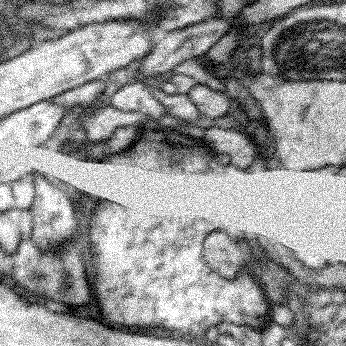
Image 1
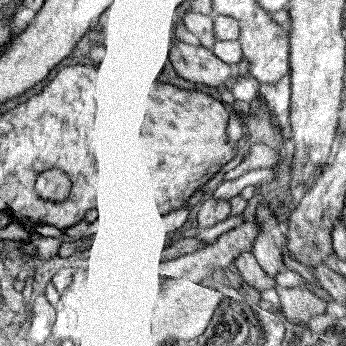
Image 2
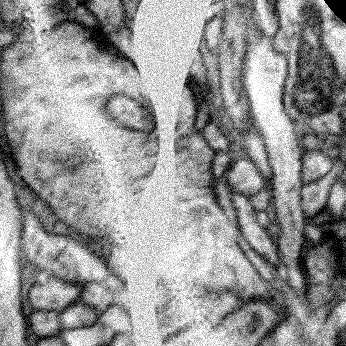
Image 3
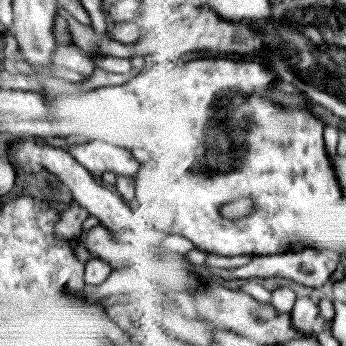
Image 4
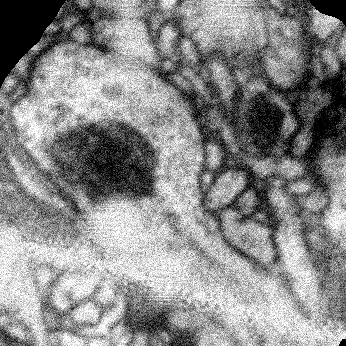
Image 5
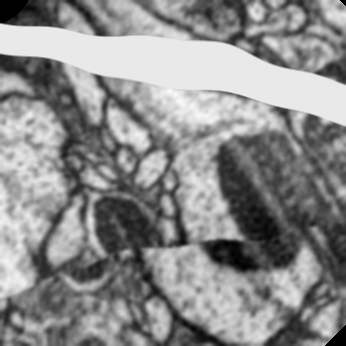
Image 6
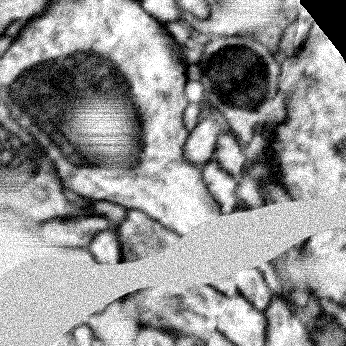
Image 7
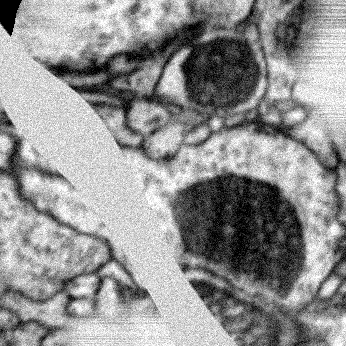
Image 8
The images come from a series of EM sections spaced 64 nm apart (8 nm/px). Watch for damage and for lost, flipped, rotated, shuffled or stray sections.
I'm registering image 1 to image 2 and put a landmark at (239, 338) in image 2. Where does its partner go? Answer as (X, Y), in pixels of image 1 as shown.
(317, 44)

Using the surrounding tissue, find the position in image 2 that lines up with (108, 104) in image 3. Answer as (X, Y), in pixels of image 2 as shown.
(40, 176)

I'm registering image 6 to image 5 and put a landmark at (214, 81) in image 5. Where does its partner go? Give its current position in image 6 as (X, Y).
(121, 285)

